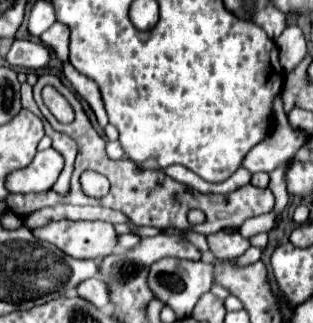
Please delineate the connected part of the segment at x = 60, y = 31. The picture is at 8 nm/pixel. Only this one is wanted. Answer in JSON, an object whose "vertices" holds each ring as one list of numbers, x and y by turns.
{"vertices":[[55,22,49,30,45,30,41,34,41,40,43,40,45,46,53,48,59,58,67,58,67,54,69,54,69,36,71,36,69,28,63,26,61,22]]}

